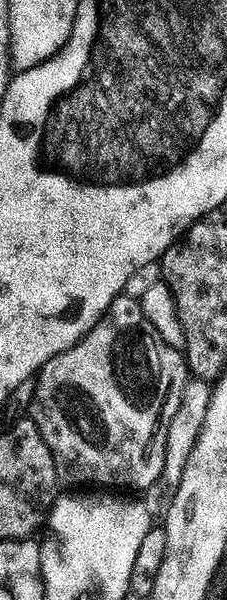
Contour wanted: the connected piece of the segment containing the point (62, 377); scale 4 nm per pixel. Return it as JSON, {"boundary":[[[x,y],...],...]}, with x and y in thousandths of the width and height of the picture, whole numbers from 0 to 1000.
{"boundary":[[[546,492],[507,497],[489,505],[480,520],[419,538],[419,545],[401,545],[401,552],[383,552],[383,558],[366,558],[313,578],[295,578],[295,585],[242,592],[242,598],[211,602],[163,620],[154,630],[163,638],[154,658],[119,688],[141,700],[163,703],[172,718],[189,725],[189,738],[207,738],[207,745],[242,765],[256,803],[286,807],[291,802],[304,812],[493,812],[515,818],[656,815],[674,807],[696,807],[709,802],[718,758],[736,745],[736,712],[753,707],[758,695],[771,693],[771,678],[789,678],[806,645],[837,627],[833,612],[815,607],[811,587],[736,573],[683,552],[683,545],[665,545],[648,525],[630,525],[617,500],[599,495],[555,495]]]}

